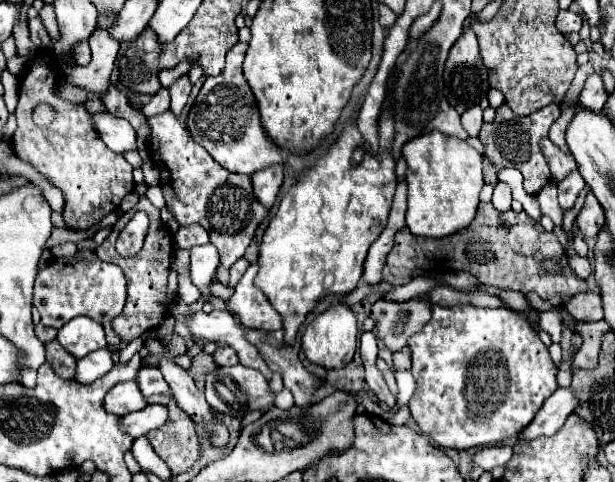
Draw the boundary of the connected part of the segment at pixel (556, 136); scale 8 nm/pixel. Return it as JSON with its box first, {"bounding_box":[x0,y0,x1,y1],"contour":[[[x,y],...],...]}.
{"bounding_box":[549,107,573,151],"contour":[[[569,107],[569,109],[551,125],[551,131],[549,131],[549,139],[551,139],[561,151],[567,149],[567,145],[565,145],[565,127],[567,127],[567,123],[571,121],[571,115],[573,115],[573,109]]]}

